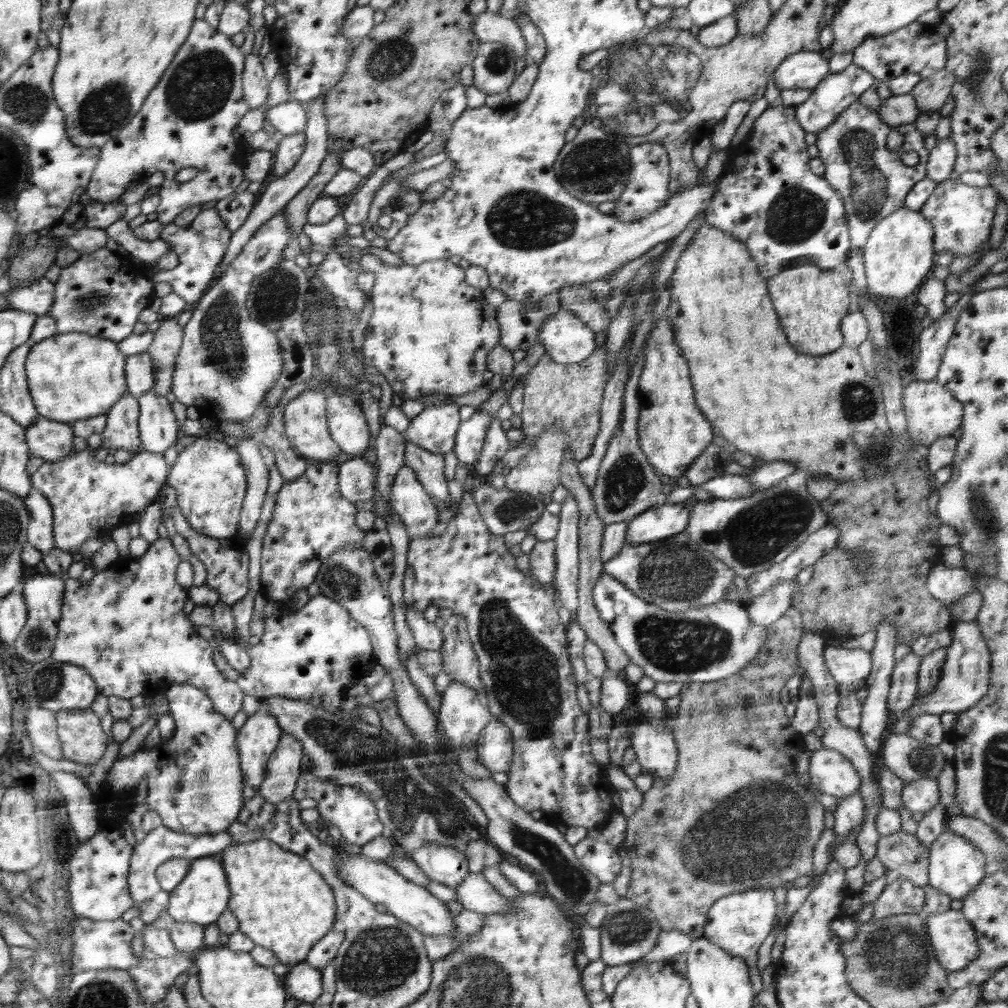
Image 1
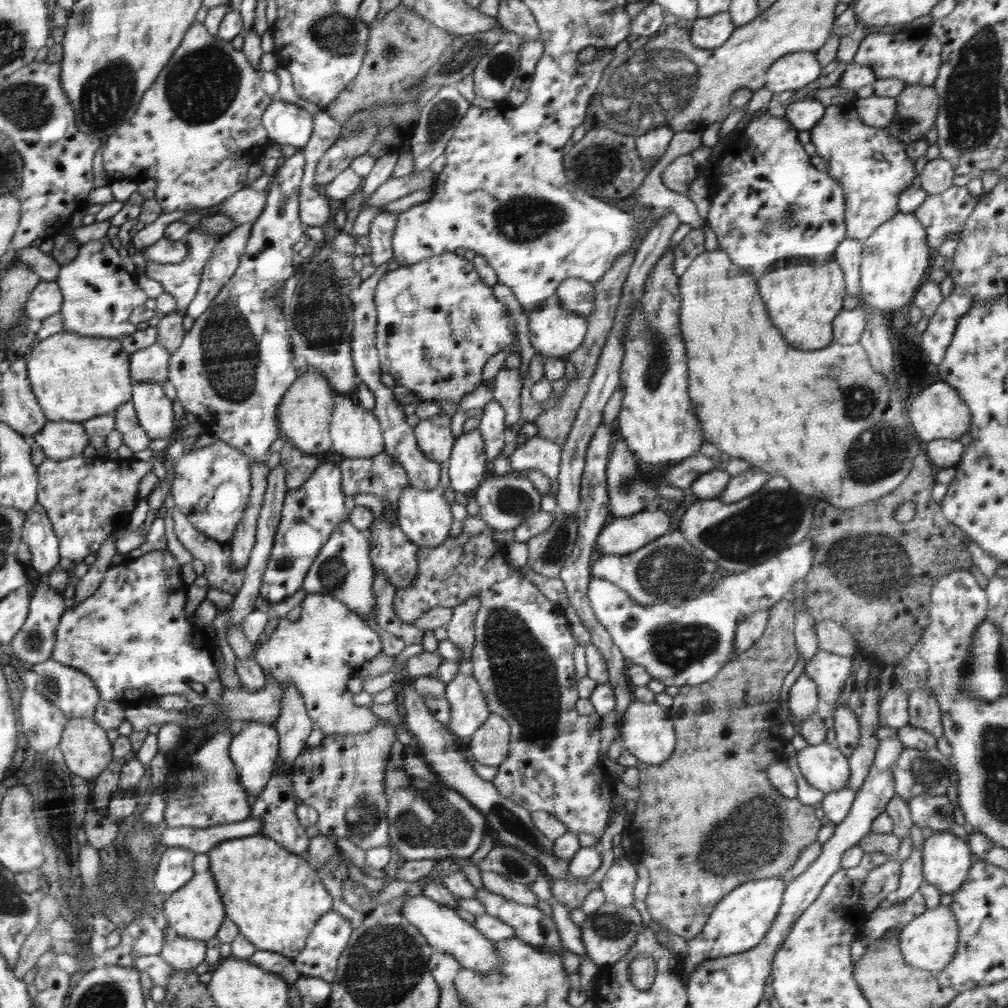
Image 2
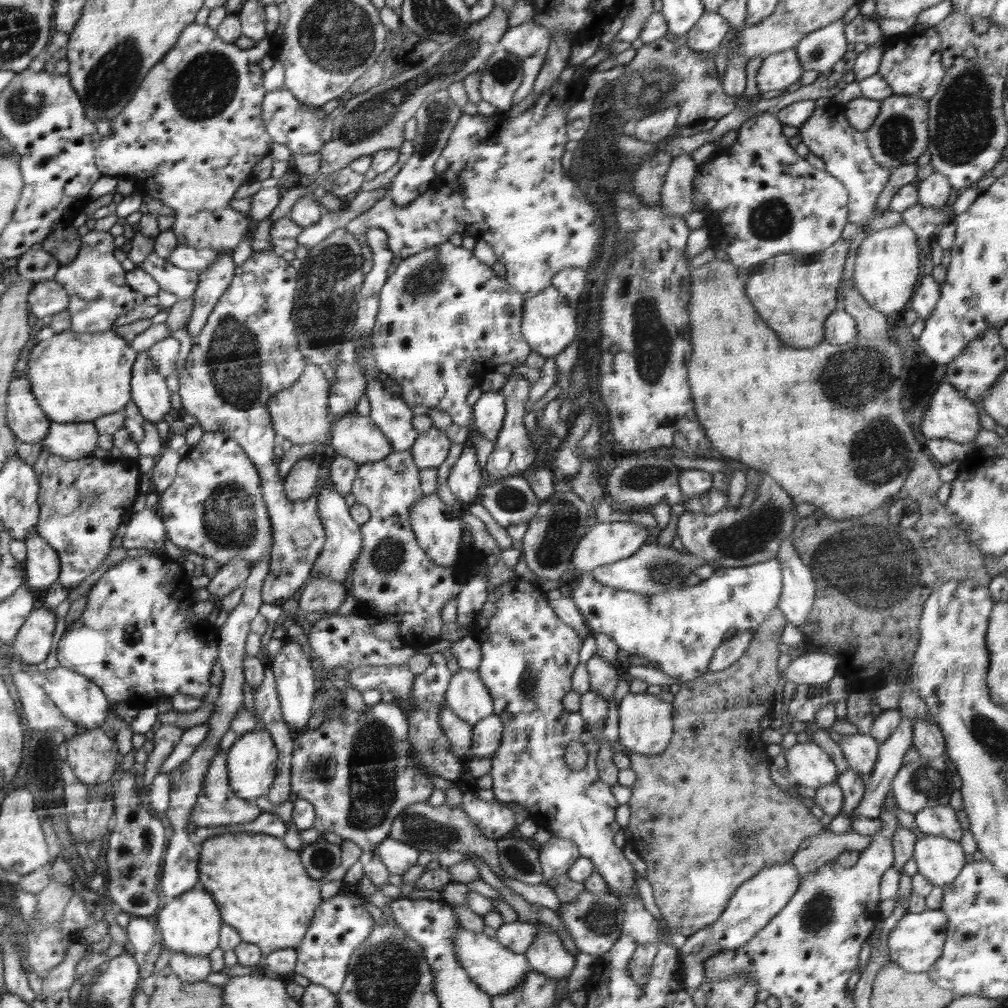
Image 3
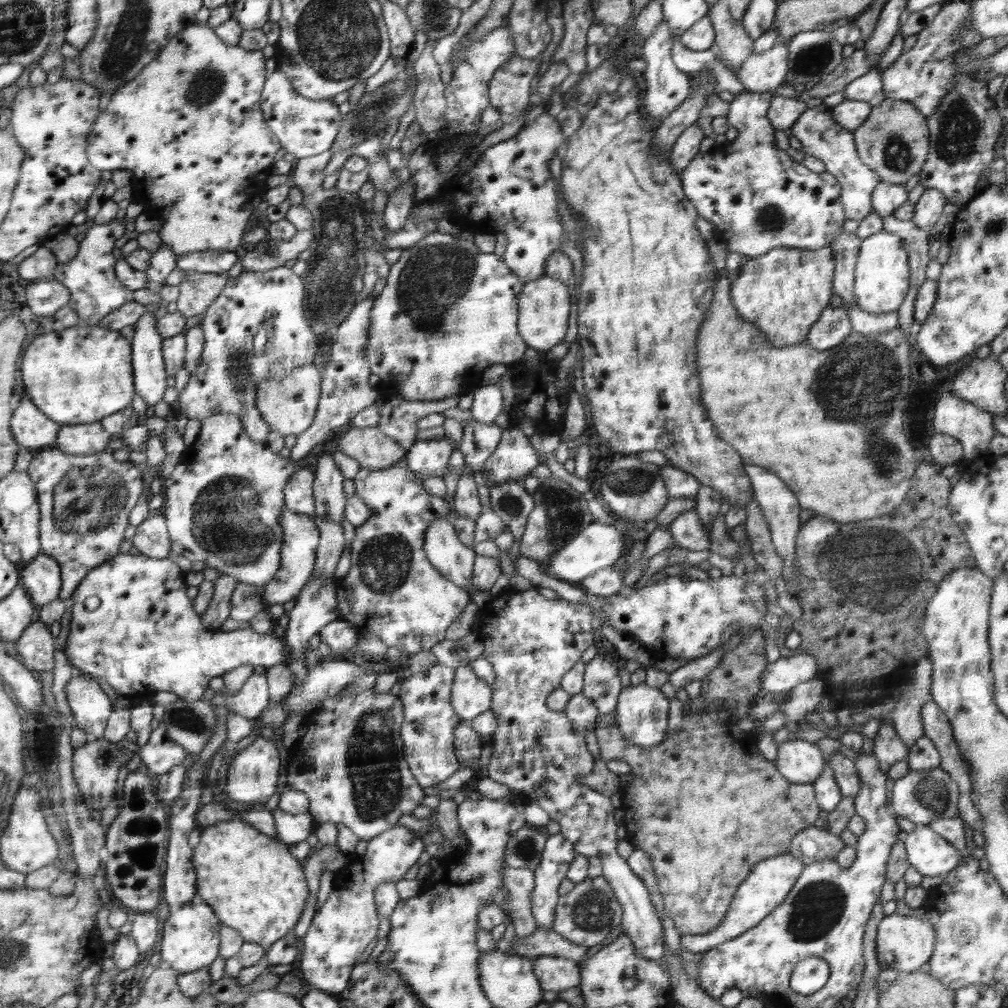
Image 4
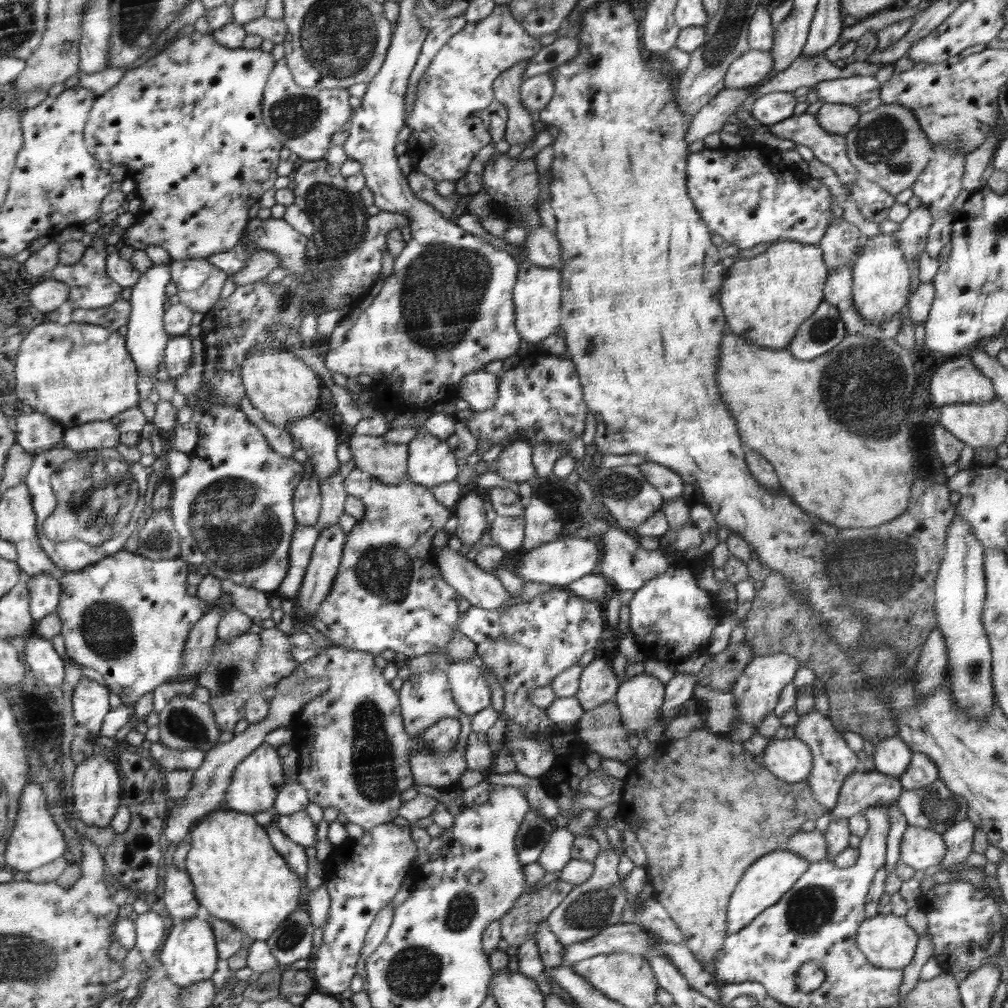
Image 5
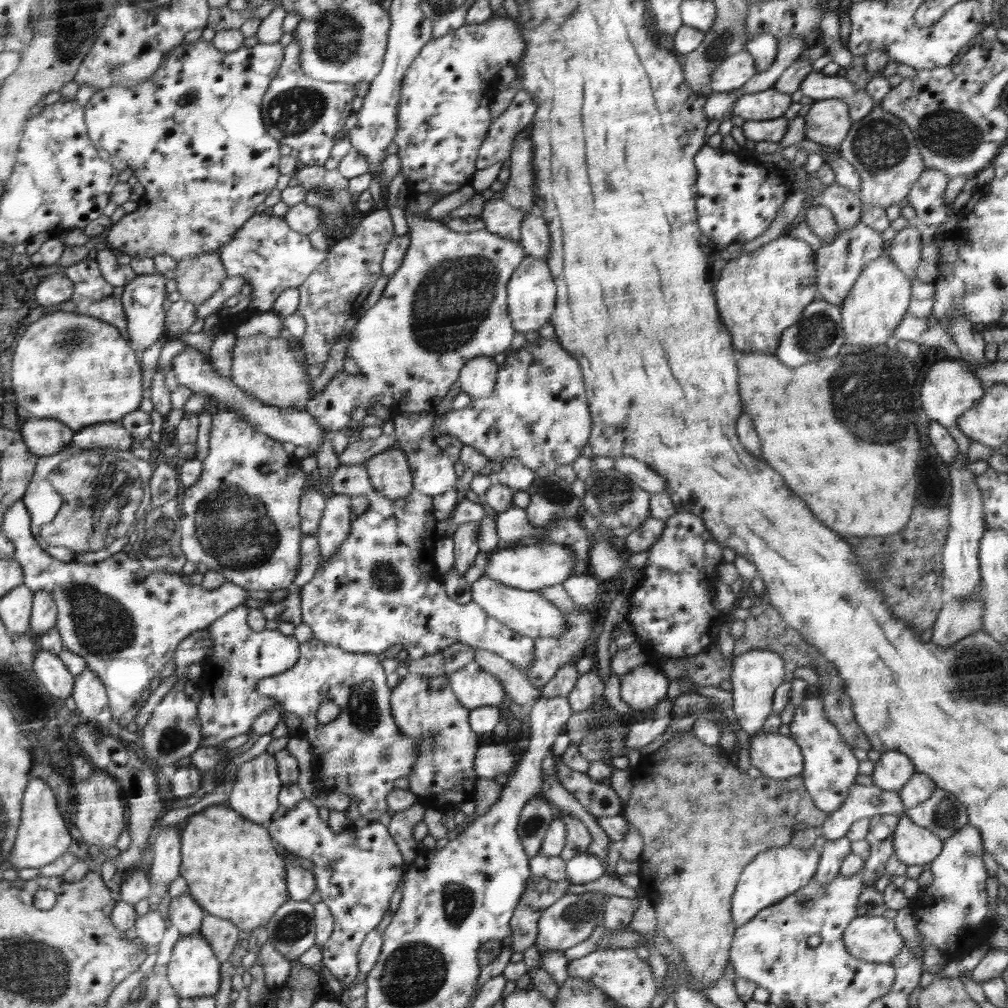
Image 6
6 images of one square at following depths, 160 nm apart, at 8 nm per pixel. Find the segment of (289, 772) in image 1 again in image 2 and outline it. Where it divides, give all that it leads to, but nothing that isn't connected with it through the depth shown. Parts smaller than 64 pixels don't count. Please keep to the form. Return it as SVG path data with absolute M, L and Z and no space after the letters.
M284 688L282 712L273 725L279 731L279 759L294 766L306 748L306 739L315 726L296 688Z

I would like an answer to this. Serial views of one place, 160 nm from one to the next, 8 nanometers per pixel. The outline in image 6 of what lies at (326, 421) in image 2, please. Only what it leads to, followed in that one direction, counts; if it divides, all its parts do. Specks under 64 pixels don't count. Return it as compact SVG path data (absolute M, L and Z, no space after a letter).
M257 334L236 337L232 348L231 379L246 396L260 400L264 406L284 409L300 409L310 402L310 380L306 366L300 366L298 358L288 348L282 337Z

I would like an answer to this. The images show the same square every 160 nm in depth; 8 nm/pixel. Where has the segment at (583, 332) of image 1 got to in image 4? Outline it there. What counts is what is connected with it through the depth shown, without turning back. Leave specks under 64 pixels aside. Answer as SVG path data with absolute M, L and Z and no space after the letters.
M551 276L540 277L539 280L523 283L523 292L520 293L519 333L531 351L546 353L554 348L566 334L568 328L568 314L570 314L570 296L561 280Z

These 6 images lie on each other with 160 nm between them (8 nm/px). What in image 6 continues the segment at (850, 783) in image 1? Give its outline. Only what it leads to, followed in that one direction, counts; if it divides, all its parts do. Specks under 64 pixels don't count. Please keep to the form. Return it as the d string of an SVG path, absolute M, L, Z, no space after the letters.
M762 730L750 737L750 764L773 779L795 777L803 769L800 746L789 736Z

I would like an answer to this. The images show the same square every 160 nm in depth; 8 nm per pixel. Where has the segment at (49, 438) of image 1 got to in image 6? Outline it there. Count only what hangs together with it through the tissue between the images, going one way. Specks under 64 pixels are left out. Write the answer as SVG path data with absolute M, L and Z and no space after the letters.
M100 423L76 431L70 446L77 450L83 448L102 448L126 450L132 444L132 434L119 423Z

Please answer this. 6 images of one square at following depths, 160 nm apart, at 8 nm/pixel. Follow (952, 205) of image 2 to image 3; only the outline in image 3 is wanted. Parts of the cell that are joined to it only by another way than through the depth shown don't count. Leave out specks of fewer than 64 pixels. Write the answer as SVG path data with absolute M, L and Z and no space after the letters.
M955 196L940 208L916 203L899 214L904 219L904 223L916 233L917 245L924 253L930 249L930 244L937 240L940 228L953 222L956 216L952 208L954 199Z

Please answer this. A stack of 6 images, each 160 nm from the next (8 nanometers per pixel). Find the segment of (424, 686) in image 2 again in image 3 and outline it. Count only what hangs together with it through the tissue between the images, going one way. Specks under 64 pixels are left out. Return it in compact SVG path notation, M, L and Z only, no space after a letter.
M445 702L441 706L439 719L444 734L450 739L450 750L459 757L470 754L471 744L473 743L473 726L464 722L455 712L452 712Z

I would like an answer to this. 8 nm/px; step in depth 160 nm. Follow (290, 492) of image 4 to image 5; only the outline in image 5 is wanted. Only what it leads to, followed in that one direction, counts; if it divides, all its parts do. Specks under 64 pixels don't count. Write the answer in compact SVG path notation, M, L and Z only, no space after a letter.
M316 479L300 481L294 496L294 513L298 524L317 526L321 512L322 490L320 482Z

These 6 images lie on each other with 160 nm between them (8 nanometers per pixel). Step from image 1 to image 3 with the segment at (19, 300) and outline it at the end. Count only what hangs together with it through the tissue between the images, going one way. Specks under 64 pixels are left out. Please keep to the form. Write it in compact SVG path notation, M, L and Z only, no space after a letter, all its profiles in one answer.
M54 279L35 283L29 300L33 316L38 316L38 320L44 318L44 322L67 310L70 304L70 296L66 289Z

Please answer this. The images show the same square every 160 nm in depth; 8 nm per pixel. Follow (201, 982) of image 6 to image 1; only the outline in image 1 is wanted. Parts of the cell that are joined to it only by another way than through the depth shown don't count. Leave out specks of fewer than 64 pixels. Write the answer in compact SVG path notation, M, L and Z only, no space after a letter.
M212 855L204 856L192 860L184 879L170 893L168 916L178 923L190 922L206 927L219 921L230 905L230 900L230 882L222 860L216 860Z

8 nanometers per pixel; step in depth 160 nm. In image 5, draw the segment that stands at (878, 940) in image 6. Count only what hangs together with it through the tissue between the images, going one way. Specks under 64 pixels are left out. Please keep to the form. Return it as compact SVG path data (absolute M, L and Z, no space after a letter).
M894 914L874 916L860 923L858 934L856 934L856 945L858 950L866 956L868 962L875 967L887 972L894 969L903 969L912 962L912 957L916 954L916 948L920 937L911 928L902 916Z

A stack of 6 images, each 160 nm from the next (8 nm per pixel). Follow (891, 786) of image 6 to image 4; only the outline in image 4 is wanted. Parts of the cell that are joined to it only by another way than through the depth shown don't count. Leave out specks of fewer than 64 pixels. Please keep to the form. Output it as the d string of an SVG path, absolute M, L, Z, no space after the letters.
M882 723L873 740L873 754L885 768L907 758L908 747L905 745L905 742L897 735L895 727L892 725L892 723Z

